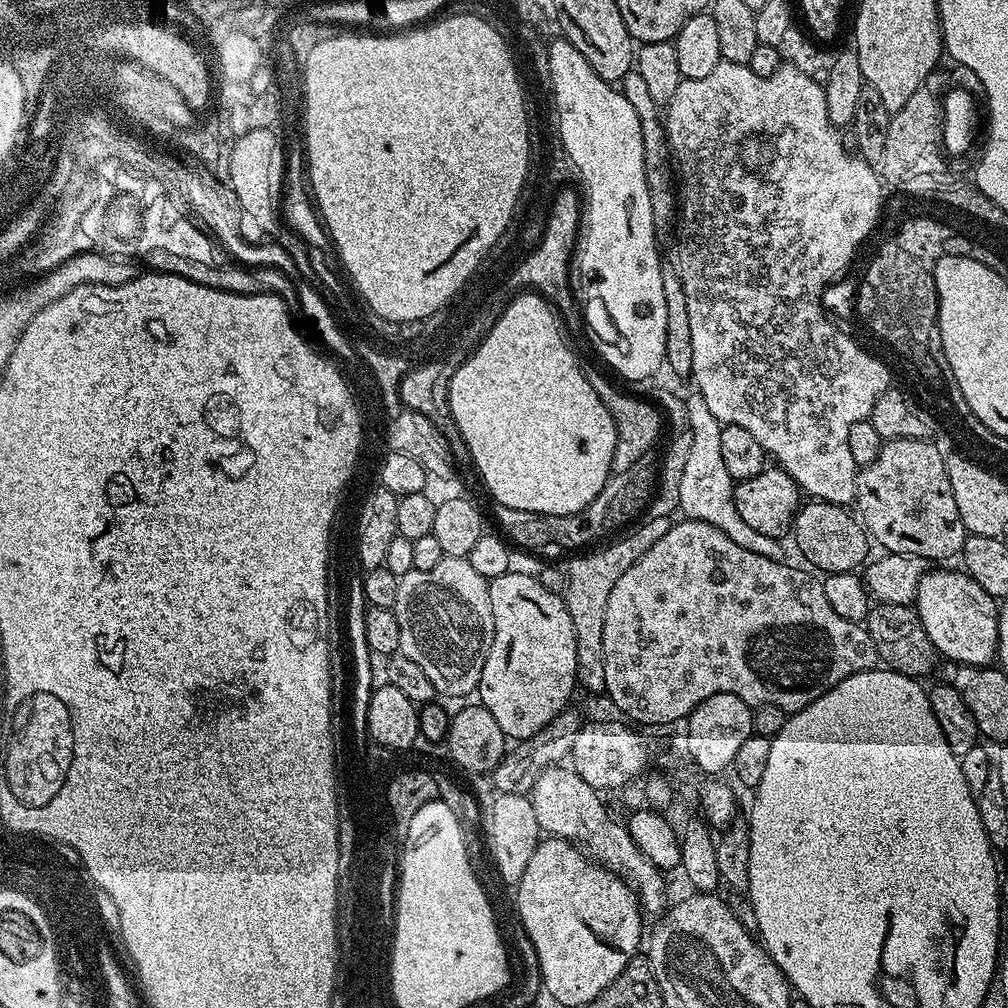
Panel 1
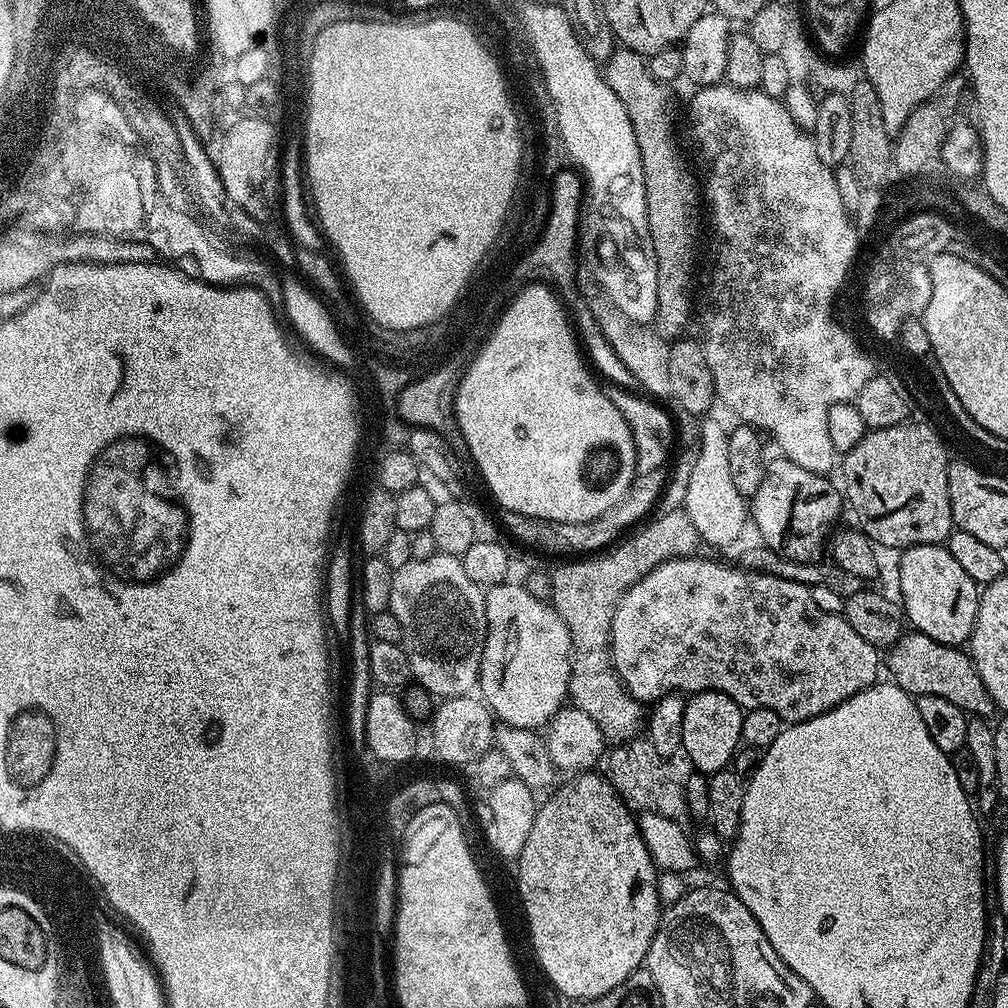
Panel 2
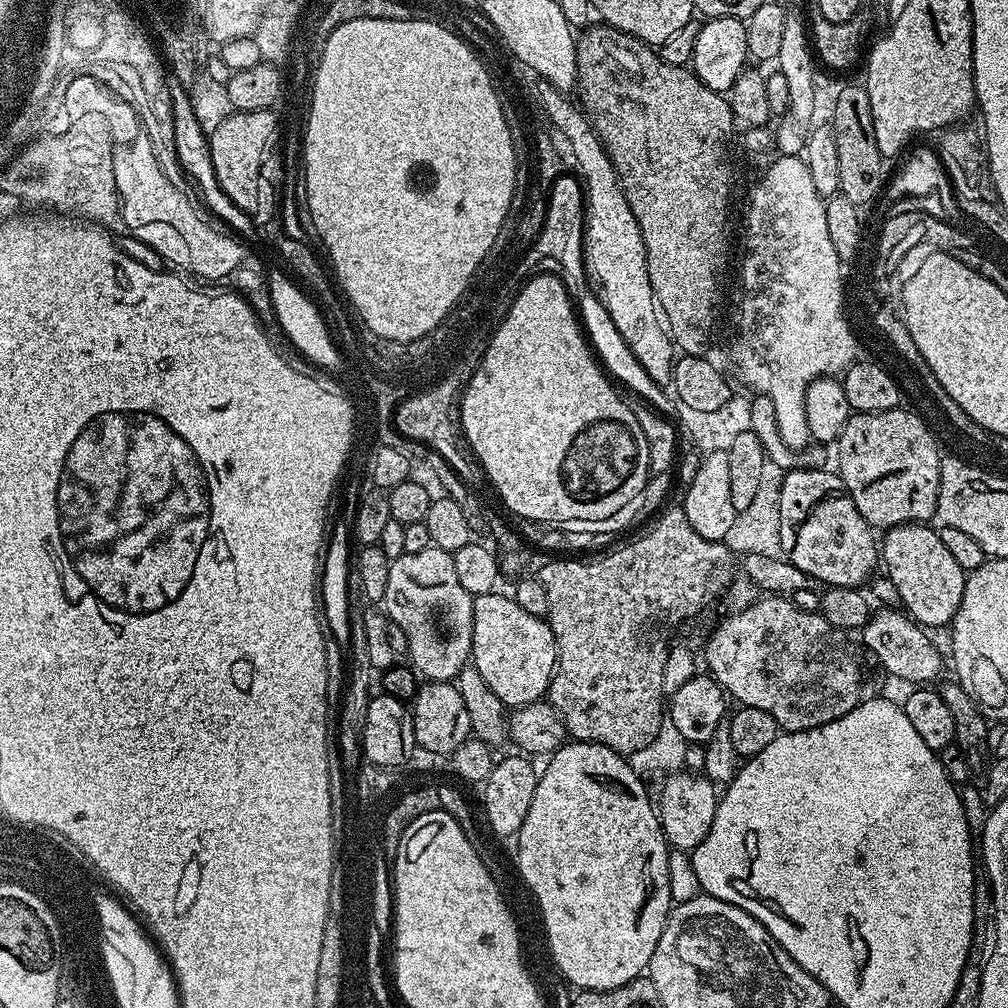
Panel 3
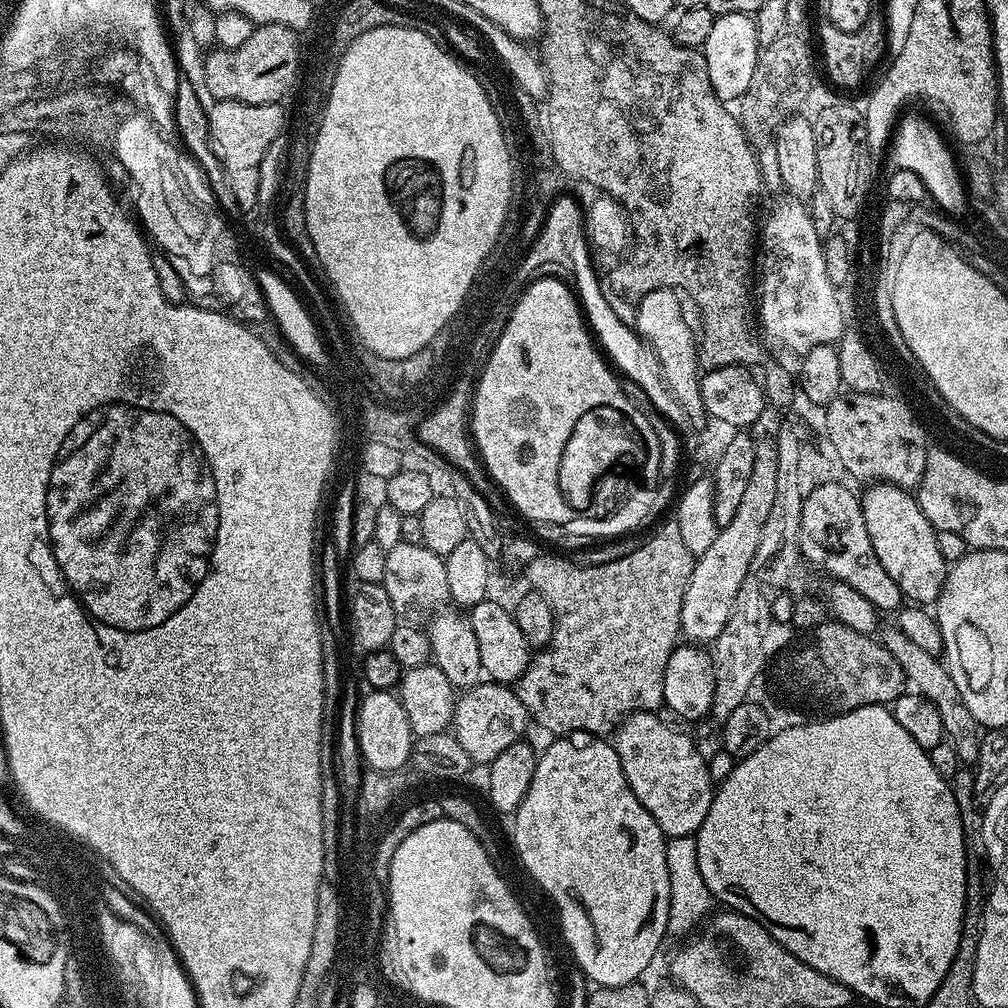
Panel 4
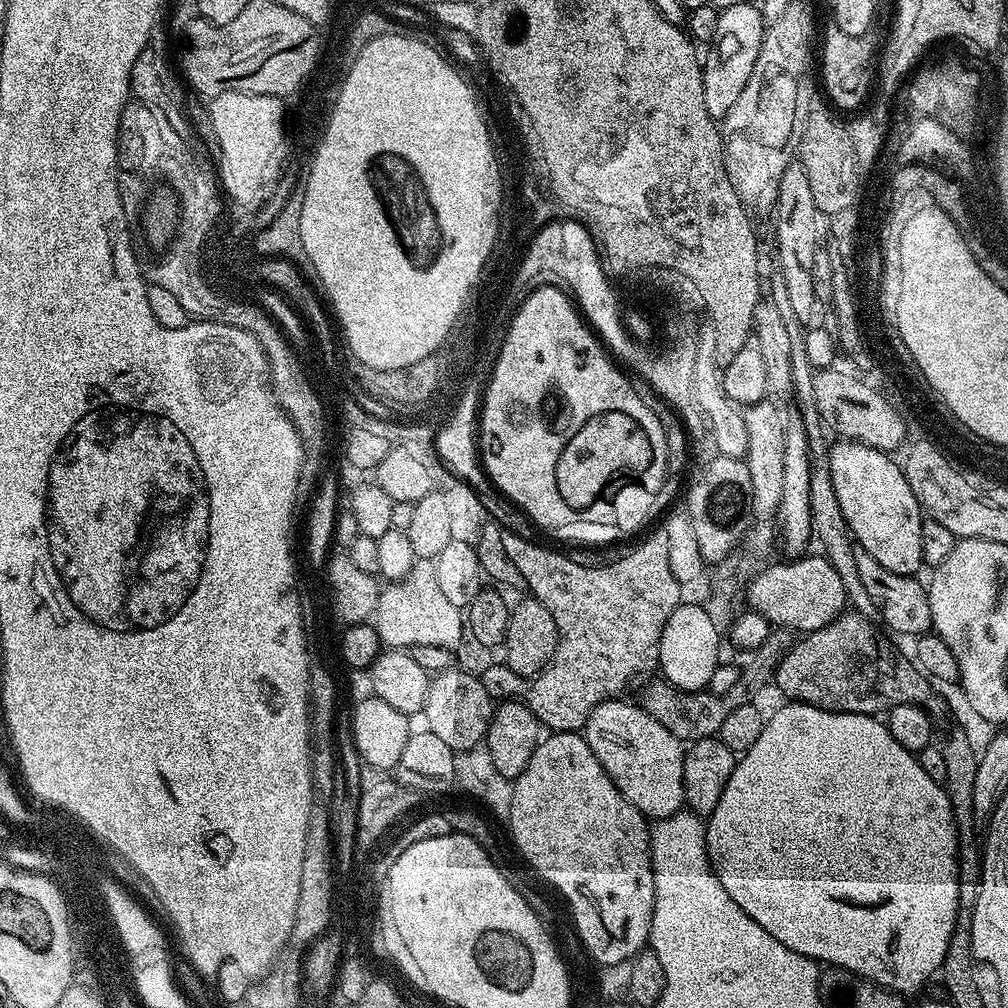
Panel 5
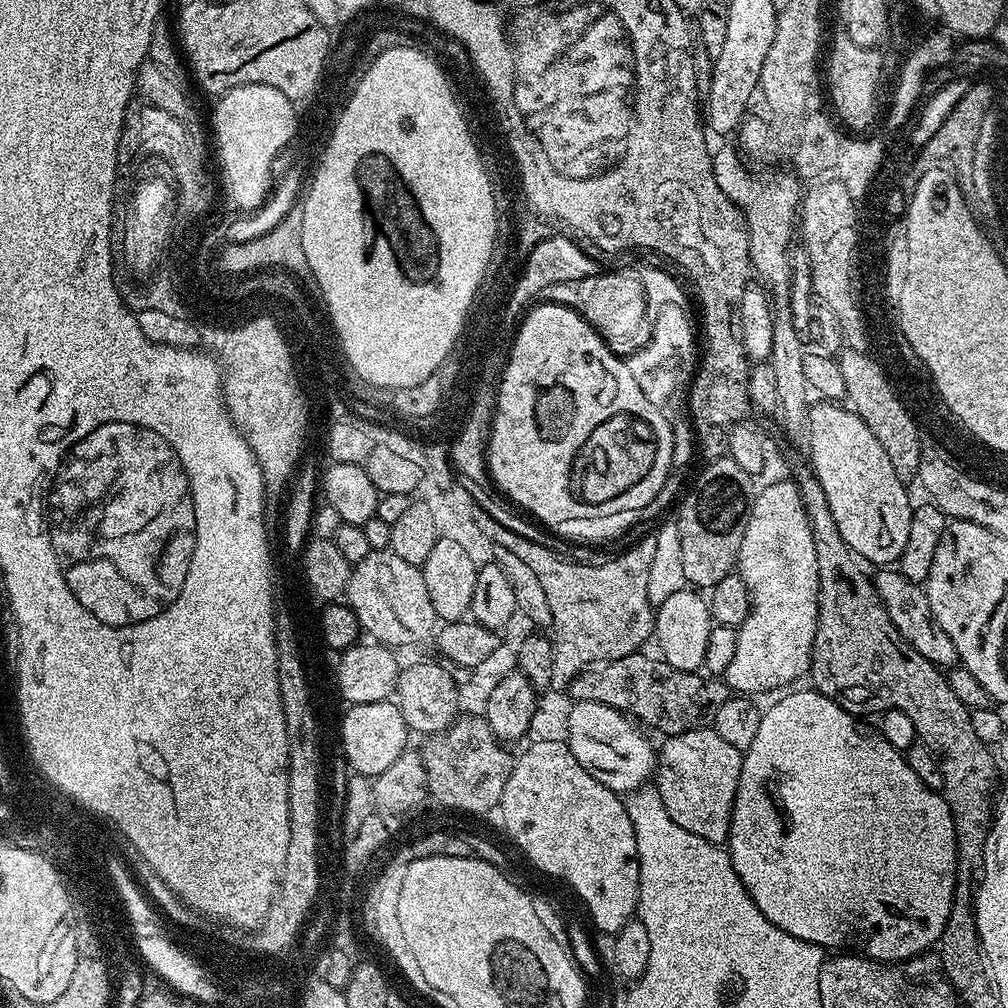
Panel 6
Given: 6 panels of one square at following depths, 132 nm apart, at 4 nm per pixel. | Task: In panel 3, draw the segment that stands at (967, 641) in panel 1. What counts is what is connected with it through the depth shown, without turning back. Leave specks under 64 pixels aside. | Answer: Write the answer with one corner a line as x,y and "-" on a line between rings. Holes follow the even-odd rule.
927,523
900,524
889,528
882,536
882,560
888,563
886,574
901,595
903,611
925,629
951,625
958,614
966,573
942,542
939,531

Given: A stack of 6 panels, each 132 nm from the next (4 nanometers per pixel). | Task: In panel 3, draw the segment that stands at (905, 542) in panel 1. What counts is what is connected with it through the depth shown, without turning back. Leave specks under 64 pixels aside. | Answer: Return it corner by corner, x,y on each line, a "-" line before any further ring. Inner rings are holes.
898,408
874,414
857,412
849,416
838,441
839,448
838,475
854,506
858,506
858,514
866,518
873,530
928,522
935,517
936,447
920,417

